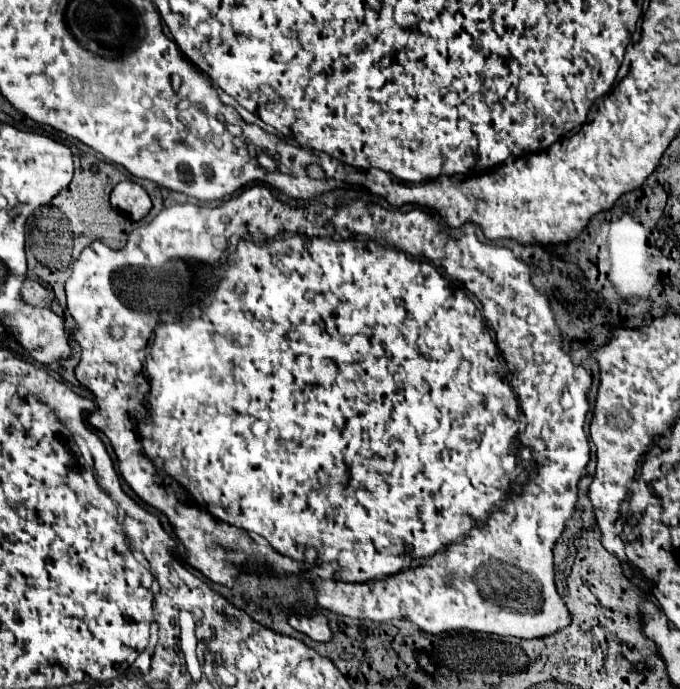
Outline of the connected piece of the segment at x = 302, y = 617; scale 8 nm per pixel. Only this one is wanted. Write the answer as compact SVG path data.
M292 614L290 616L290 626L306 636L310 636L312 640L318 642L326 642L332 638L332 632L328 628L328 620L322 614Z

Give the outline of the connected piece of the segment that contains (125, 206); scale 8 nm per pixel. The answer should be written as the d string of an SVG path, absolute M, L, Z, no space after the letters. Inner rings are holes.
M130 180L116 184L110 202L116 210L128 214L132 220L142 220L152 208L148 192L140 184L134 184Z

